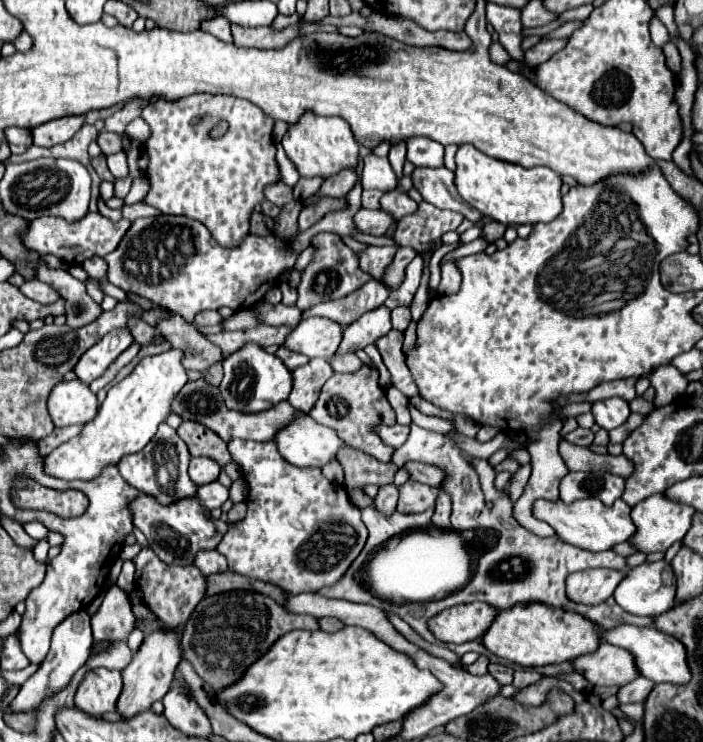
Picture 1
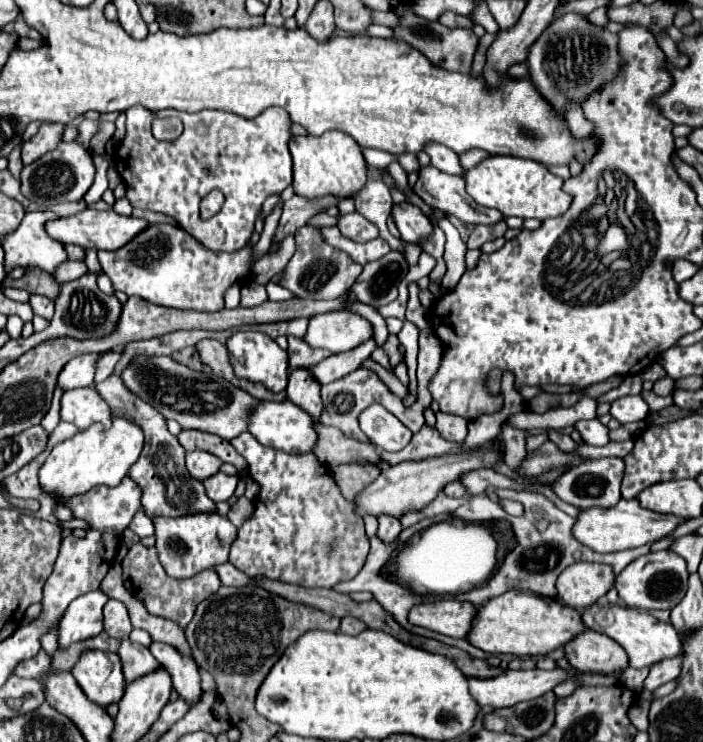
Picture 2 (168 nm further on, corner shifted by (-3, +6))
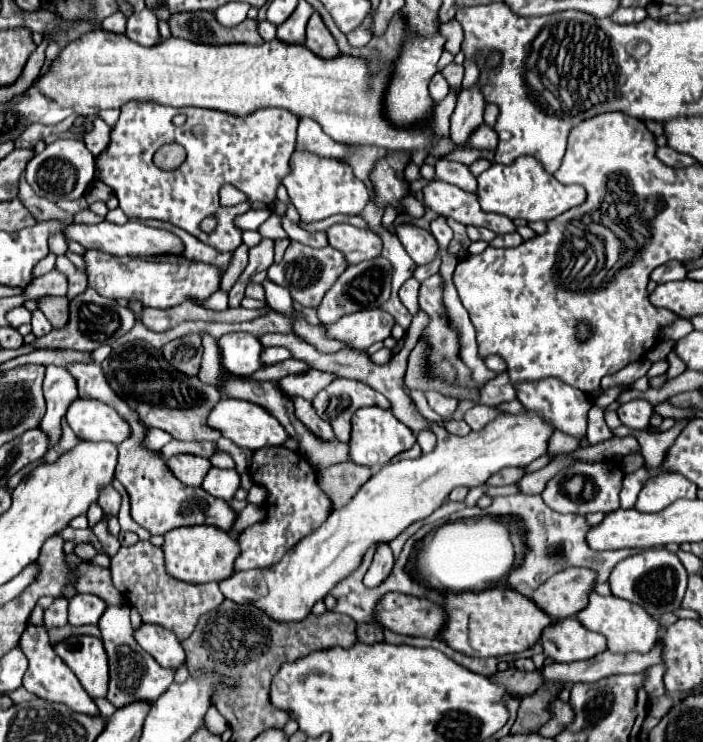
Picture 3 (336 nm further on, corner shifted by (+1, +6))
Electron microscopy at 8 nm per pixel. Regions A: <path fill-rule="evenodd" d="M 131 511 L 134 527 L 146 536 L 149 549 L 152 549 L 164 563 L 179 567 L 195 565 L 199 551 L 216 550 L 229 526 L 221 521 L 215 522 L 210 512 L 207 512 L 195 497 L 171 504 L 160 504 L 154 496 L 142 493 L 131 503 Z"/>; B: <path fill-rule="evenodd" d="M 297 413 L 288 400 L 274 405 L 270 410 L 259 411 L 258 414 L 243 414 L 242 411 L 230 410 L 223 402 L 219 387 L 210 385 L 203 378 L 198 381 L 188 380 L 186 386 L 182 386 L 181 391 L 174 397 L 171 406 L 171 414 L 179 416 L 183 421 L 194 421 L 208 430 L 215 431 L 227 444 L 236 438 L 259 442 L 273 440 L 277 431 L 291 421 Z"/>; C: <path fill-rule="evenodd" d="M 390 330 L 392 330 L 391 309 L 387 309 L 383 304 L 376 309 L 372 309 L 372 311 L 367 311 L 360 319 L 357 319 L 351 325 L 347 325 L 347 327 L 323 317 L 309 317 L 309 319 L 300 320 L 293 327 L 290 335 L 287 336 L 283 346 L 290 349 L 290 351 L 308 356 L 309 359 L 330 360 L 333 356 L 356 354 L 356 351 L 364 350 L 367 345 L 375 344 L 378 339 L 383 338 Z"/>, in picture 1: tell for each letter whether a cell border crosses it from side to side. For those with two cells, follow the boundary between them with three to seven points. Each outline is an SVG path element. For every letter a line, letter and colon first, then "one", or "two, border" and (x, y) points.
A: one
B: one
C: two, border (345, 327), (342, 331), (341, 340), (335, 350), (335, 355)

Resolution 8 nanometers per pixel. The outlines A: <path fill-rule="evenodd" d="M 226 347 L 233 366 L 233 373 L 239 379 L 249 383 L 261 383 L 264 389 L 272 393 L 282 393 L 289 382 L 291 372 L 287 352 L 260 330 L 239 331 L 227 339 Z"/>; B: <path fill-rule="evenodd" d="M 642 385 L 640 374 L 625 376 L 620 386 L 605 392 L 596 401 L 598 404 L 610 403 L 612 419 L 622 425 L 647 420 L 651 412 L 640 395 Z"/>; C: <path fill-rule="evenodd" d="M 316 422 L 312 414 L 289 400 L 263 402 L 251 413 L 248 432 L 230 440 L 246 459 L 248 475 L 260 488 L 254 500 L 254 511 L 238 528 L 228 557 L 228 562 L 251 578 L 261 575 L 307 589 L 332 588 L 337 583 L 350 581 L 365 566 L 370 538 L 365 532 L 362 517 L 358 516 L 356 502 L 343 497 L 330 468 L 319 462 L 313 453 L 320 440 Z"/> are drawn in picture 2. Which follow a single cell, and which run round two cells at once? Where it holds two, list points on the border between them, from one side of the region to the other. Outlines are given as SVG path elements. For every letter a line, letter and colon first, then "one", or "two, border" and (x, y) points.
A: one
B: two, border (639, 395), (626, 394), (619, 396), (610, 404)
C: two, border (247, 432), (262, 444), (288, 454), (312, 452)

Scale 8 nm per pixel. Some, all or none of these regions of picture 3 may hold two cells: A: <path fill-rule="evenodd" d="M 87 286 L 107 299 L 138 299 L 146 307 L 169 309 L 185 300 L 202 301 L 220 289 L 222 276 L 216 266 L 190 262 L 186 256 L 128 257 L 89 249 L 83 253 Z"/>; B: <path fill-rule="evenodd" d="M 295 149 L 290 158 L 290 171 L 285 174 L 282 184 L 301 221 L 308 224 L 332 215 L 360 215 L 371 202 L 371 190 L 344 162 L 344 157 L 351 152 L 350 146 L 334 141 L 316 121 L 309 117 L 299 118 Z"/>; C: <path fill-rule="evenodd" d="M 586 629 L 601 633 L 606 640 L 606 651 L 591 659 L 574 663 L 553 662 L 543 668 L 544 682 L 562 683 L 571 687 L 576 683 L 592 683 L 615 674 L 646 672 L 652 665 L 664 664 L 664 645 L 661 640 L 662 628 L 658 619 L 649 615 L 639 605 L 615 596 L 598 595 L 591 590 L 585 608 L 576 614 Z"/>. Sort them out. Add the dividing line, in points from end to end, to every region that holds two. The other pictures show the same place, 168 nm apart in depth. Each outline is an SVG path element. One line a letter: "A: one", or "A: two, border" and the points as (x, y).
A: one
B: two, border (296, 151), (308, 151), (315, 155), (343, 160)
C: two, border (660, 639), (645, 652), (606, 651)

